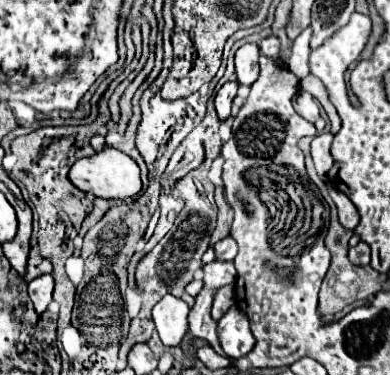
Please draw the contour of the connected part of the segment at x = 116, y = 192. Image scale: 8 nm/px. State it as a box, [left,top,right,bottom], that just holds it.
[69,148,141,200]

